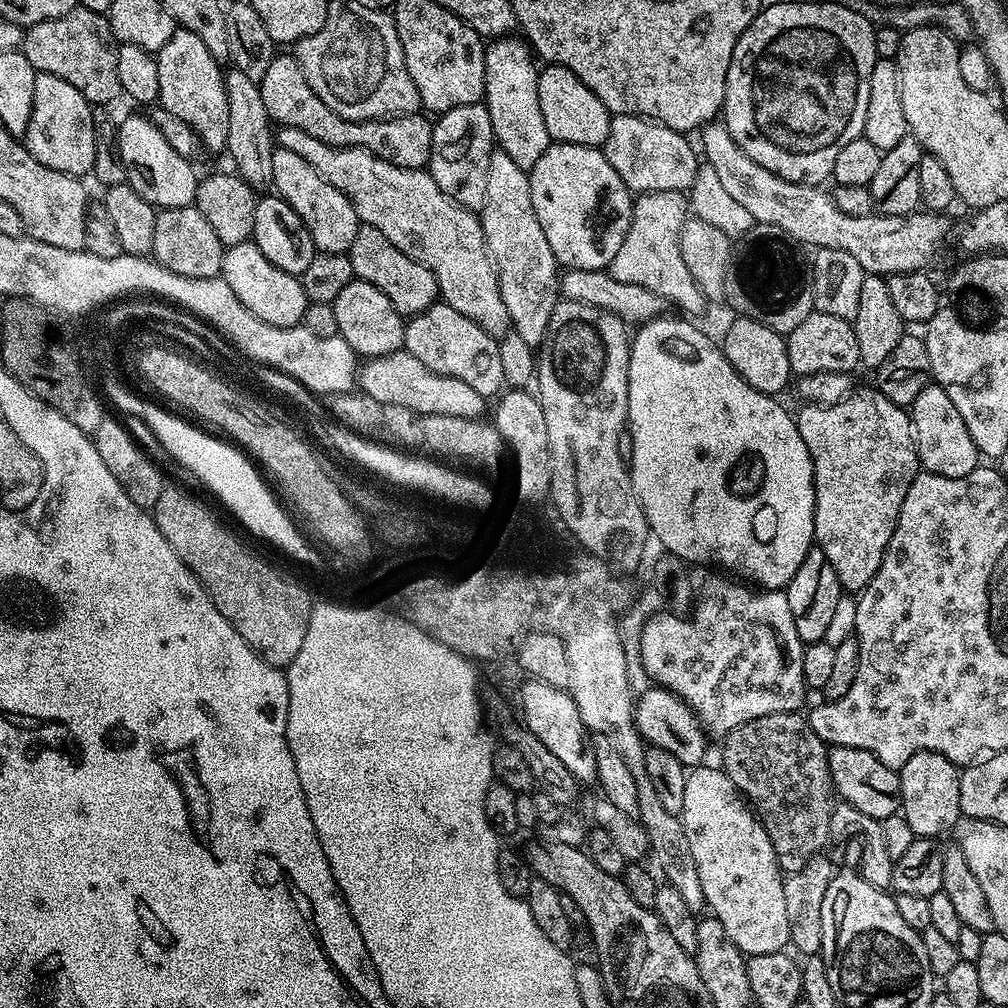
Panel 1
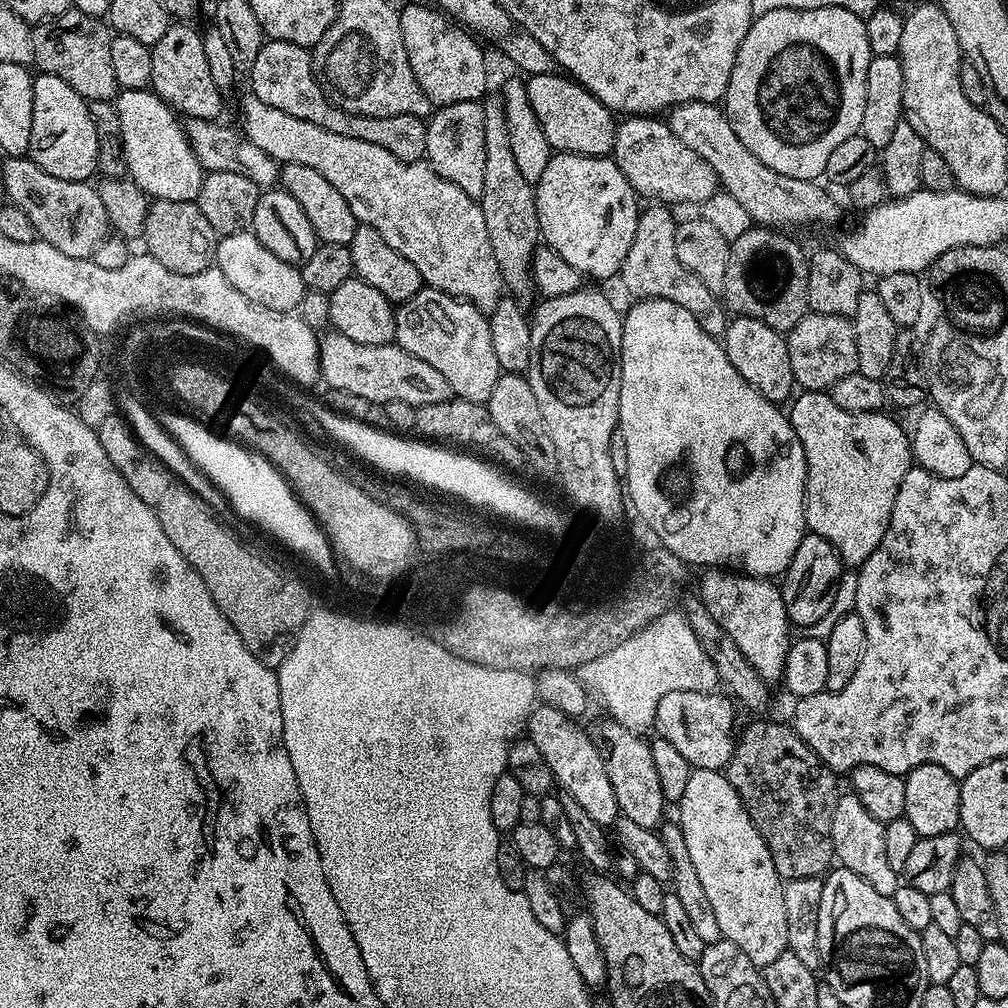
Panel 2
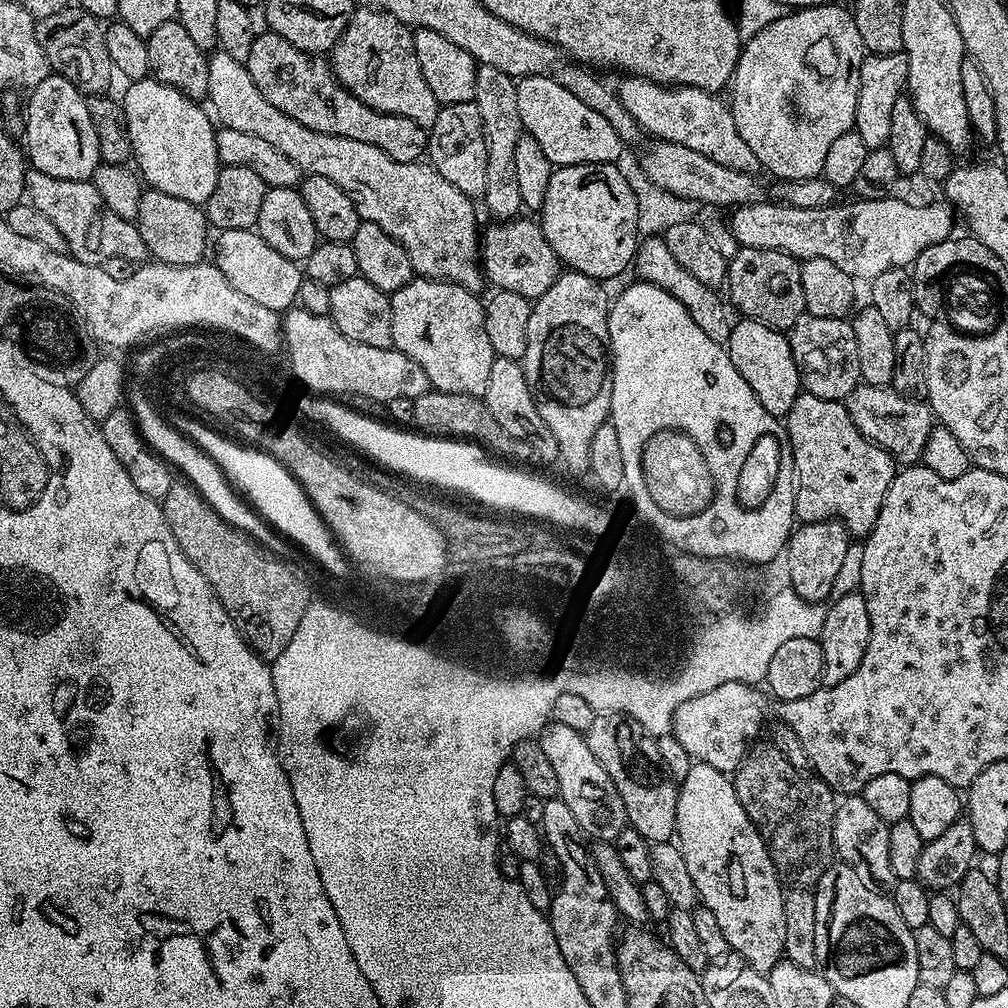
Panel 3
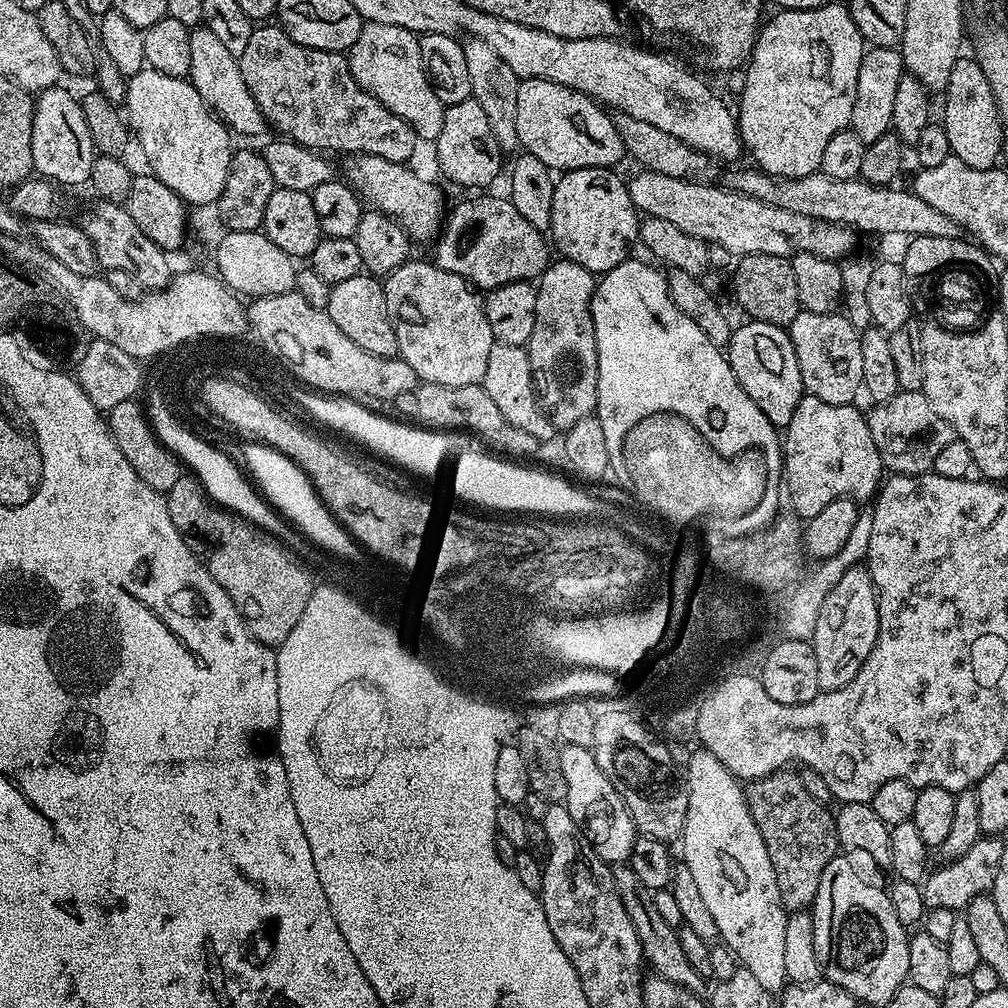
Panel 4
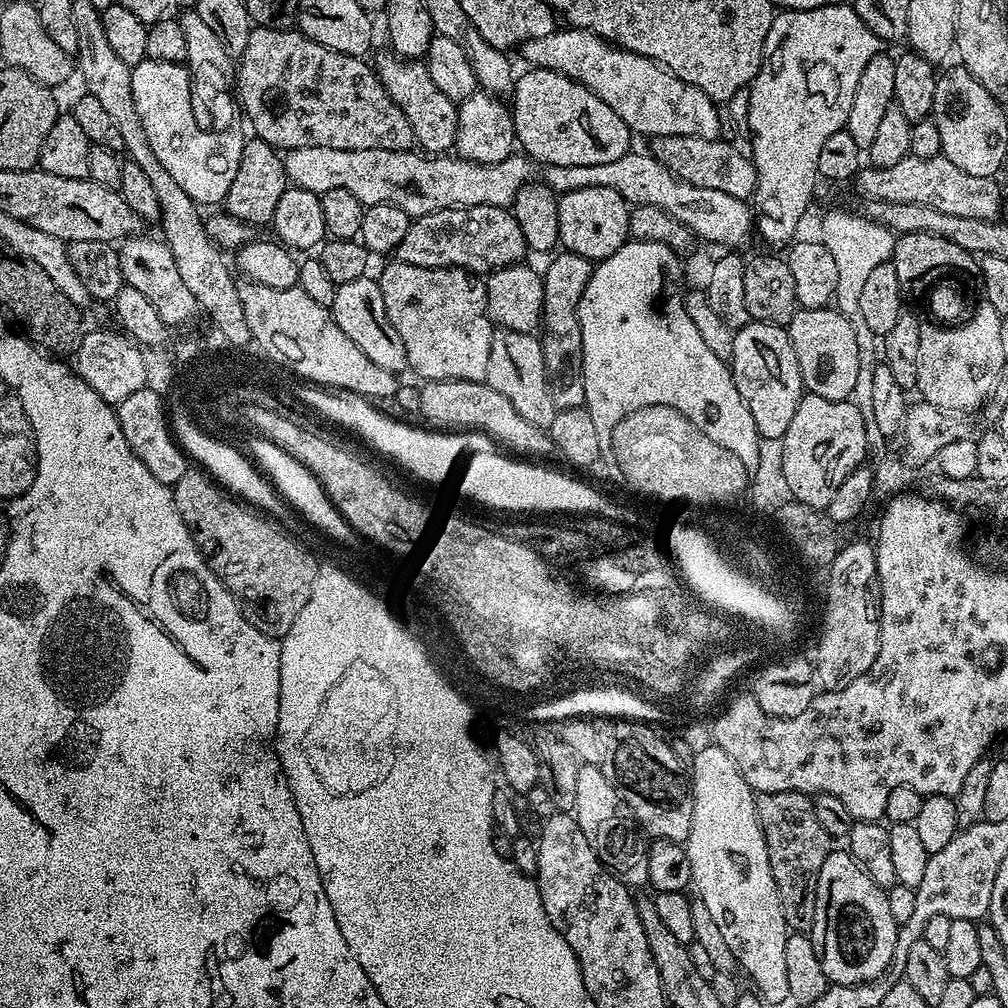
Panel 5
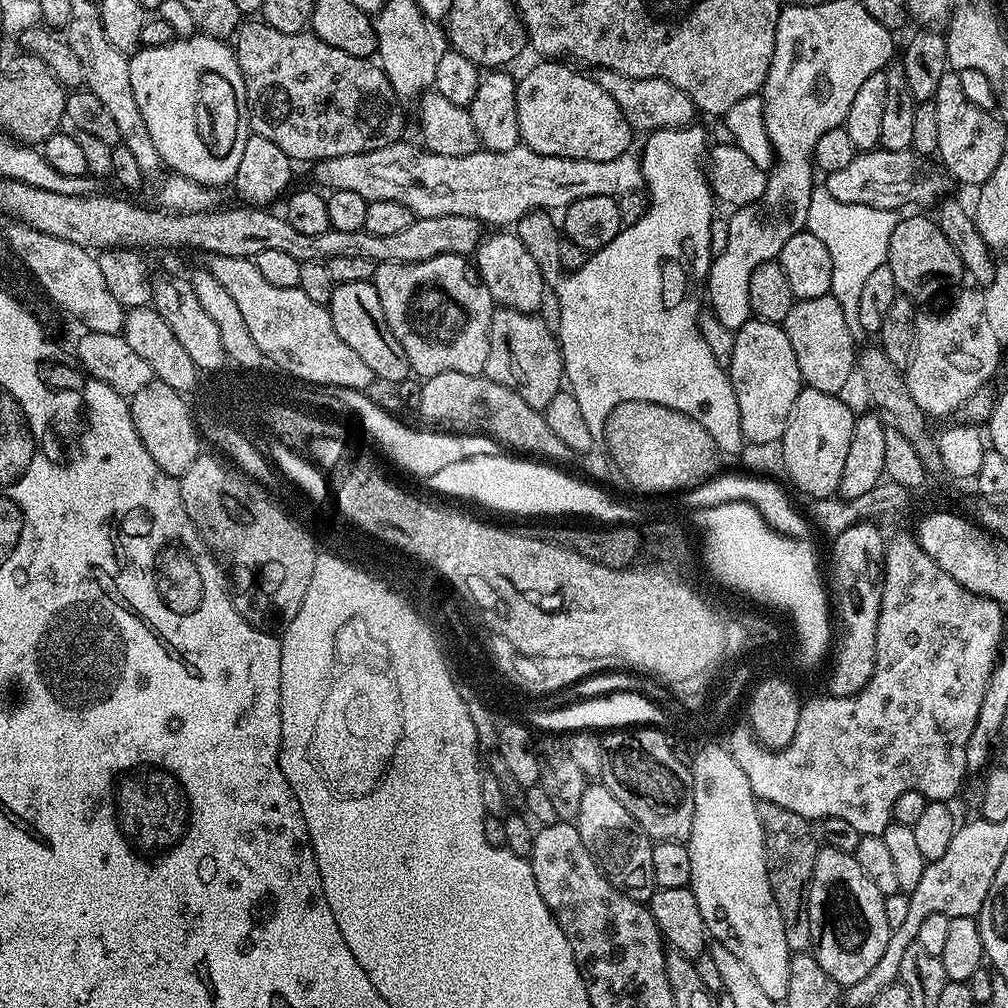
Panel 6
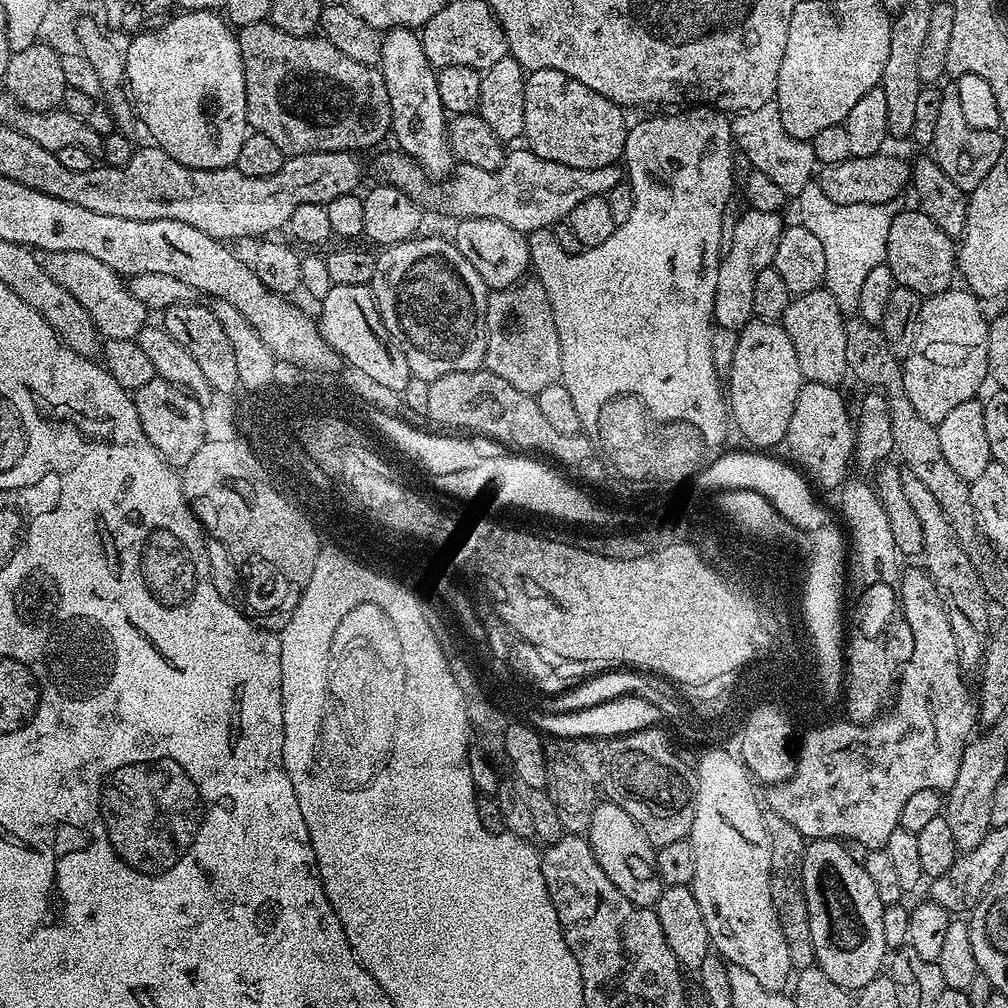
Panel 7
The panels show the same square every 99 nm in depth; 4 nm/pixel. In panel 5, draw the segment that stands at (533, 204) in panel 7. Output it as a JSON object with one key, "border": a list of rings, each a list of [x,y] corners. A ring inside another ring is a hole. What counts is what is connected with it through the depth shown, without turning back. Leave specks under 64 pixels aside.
{"border":[[[330,146],[290,148],[283,153],[282,159],[284,173],[293,188],[317,194],[345,188],[366,206],[393,204],[413,218],[447,208],[508,208],[521,186],[533,179],[534,169],[533,161],[523,154],[507,156],[497,164],[479,164],[452,154],[436,154],[429,158],[416,150],[330,150]],[[629,150],[615,162],[602,162],[598,166],[547,166],[543,169],[542,180],[556,194],[582,190],[582,186],[610,186],[610,190],[618,190],[618,194],[622,194],[628,205],[658,206],[658,210],[666,210],[666,214],[678,218],[678,222],[685,224],[701,241],[722,242],[729,250],[736,250],[739,244],[746,243],[751,236],[754,236],[754,212],[753,209],[751,212],[747,208],[749,205],[745,201],[730,198],[730,194],[722,194],[722,190],[706,190],[702,186],[690,186],[670,174],[670,170],[659,164],[655,156],[647,151],[644,151],[645,153],[636,151]]]}

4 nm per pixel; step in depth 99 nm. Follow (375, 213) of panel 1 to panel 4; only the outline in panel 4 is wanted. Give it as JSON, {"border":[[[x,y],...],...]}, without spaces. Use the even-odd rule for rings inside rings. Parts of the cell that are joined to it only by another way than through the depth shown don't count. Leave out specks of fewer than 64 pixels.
{"border":[[[203,26],[191,29],[190,64],[187,79],[191,80],[209,109],[219,116],[237,137],[260,136],[264,131],[269,131],[268,121],[264,119],[262,110],[258,110],[258,102],[254,102],[254,94],[250,94],[242,78],[239,59],[230,54],[226,46],[222,46],[222,41],[214,35],[214,30]],[[352,154],[345,160],[348,161],[344,164],[343,179],[351,184],[357,196],[369,209],[398,221],[404,227],[409,241],[435,241],[446,219],[446,204],[444,208],[444,196],[438,185],[423,180],[418,173],[411,172],[411,167],[395,164],[386,158]]]}

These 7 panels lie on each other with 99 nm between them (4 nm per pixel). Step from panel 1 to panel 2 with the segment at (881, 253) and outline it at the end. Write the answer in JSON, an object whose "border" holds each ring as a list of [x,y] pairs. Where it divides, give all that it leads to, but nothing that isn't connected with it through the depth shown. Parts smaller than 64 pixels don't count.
{"border":[[[686,102],[671,109],[666,122],[685,146],[690,146],[694,154],[706,158],[706,162],[714,166],[719,187],[732,195],[757,225],[832,224],[839,218],[840,208],[835,198],[828,196],[827,187],[819,188],[821,185],[815,180],[789,178],[786,174],[778,174],[778,170],[770,170],[766,162],[758,162],[758,158],[742,146],[738,134],[734,134],[734,126],[730,126],[723,107],[706,102]]]}

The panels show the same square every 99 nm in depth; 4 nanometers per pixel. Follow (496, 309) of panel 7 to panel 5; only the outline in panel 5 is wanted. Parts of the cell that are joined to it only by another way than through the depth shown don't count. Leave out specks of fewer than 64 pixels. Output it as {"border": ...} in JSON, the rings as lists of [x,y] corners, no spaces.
{"border":[[[496,328],[492,333],[490,362],[486,362],[483,383],[498,390],[498,394],[503,394],[514,406],[514,410],[526,418],[526,422],[534,422],[534,426],[545,430],[550,422],[554,422],[558,409],[550,394],[542,346],[533,333]]]}

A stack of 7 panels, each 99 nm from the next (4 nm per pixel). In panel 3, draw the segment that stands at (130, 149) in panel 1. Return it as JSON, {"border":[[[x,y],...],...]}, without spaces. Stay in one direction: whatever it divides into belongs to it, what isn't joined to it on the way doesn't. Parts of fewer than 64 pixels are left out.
{"border":[[[155,78],[133,80],[127,87],[128,89],[125,90],[124,96],[122,95],[122,103],[124,105],[124,113],[126,114],[126,123],[128,123],[128,137],[132,143],[132,160],[138,169],[139,175],[142,177],[143,183],[148,188],[162,190],[162,194],[174,194],[174,198],[186,198],[186,202],[191,204],[201,206],[207,204],[210,194],[214,194],[214,182],[218,182],[218,174],[222,167],[218,158],[218,150],[216,149],[216,131],[214,129],[213,117],[205,109],[204,113],[197,101],[192,100],[186,94],[182,94],[177,88],[172,88],[169,84],[162,83],[161,80]]]}

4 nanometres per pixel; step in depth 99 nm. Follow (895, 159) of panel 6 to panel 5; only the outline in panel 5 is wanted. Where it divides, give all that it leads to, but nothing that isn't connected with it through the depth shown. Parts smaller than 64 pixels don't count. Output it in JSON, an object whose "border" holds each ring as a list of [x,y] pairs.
{"border":[[[909,154],[902,158],[902,162],[894,162],[894,166],[861,167],[854,185],[868,200],[903,204],[918,202],[922,206],[934,206],[934,210],[942,210],[942,214],[996,220],[1000,212],[1000,188],[996,182],[991,176],[978,178],[978,174],[966,174],[966,170],[958,170],[958,166],[954,166],[954,162],[947,160],[943,154],[934,158],[918,158]]]}

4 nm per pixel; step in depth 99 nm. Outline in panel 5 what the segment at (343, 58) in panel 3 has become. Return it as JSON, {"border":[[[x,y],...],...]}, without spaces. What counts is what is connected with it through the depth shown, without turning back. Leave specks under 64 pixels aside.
{"border":[[[388,54],[381,64],[378,64],[378,75],[382,86],[394,98],[394,102],[406,114],[406,122],[410,122],[412,139],[425,153],[444,154],[455,145],[458,118],[457,101],[446,98],[438,86],[430,79],[427,63],[416,58],[401,58]]]}

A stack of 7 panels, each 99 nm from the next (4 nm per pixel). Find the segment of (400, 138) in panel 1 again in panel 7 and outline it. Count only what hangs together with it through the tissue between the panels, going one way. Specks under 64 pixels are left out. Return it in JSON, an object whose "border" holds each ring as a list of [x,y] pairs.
{"border":[[[271,22],[251,24],[239,29],[236,41],[242,54],[242,66],[246,78],[246,114],[248,115],[249,129],[253,132],[266,134],[266,138],[270,138],[270,142],[274,142],[274,146],[278,146],[278,150],[282,150],[285,157],[297,156],[303,152],[355,152],[360,154],[363,153],[363,148],[372,148],[375,144],[382,143],[384,139],[386,141],[389,139],[392,130],[390,94],[386,90],[386,82],[379,67],[354,62],[354,58],[346,58],[346,54],[342,54],[342,50],[338,50],[338,46],[325,40],[323,35],[295,36],[294,34],[286,34],[275,28]]]}

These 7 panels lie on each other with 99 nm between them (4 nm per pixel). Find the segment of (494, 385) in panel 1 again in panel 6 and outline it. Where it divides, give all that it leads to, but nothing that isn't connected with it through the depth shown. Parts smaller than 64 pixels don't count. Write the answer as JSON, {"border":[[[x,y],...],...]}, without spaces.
{"border":[[[442,254],[413,264],[377,264],[374,283],[386,322],[406,350],[408,367],[417,377],[450,370],[475,376],[483,373],[494,301],[480,273],[465,257]]]}

